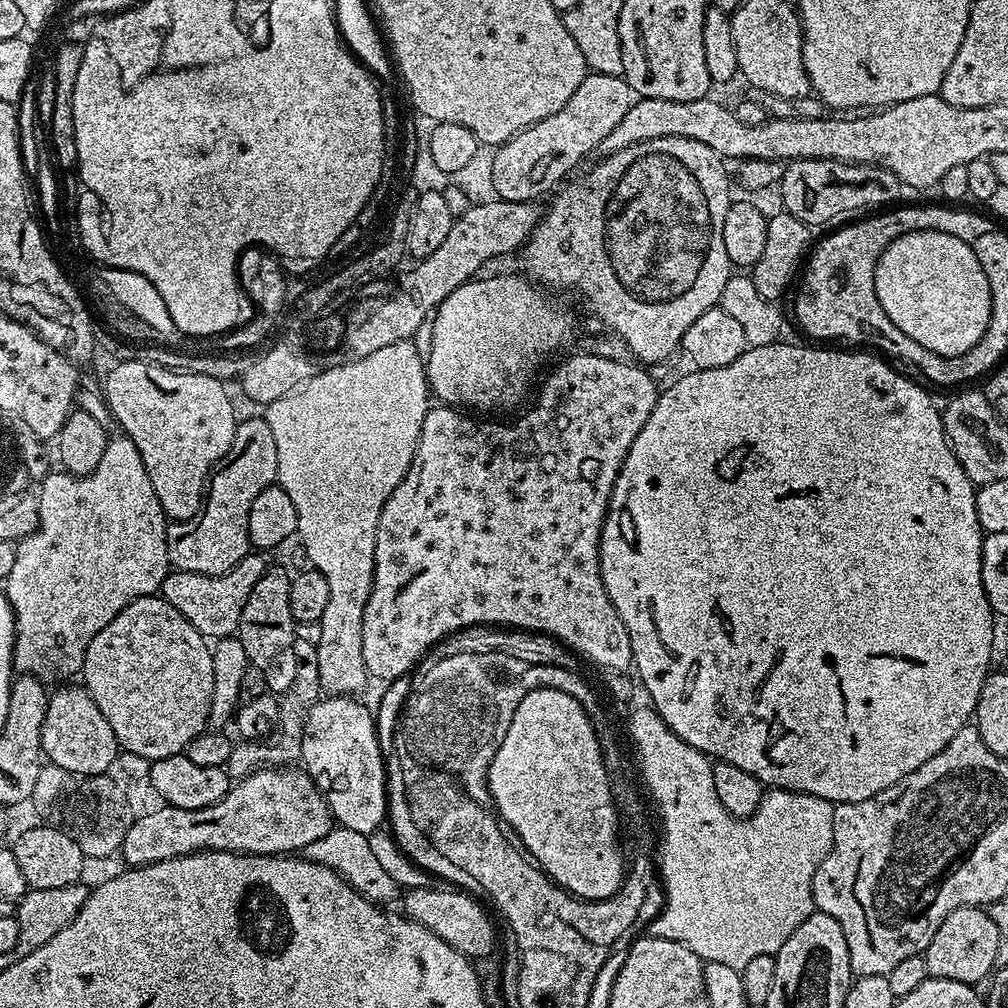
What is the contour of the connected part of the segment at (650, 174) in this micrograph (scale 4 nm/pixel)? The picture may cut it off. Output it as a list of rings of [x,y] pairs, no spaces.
[[[654,138],[650,142],[638,142],[634,146],[626,146],[624,150],[618,150],[595,162],[597,164],[581,180],[569,179],[551,197],[552,205],[543,209],[539,224],[529,234],[522,249],[525,268],[523,271],[537,285],[545,289],[569,288],[572,292],[580,292],[581,298],[588,300],[589,310],[604,323],[601,325],[625,339],[633,357],[641,365],[653,366],[665,363],[669,359],[667,356],[680,348],[682,338],[686,330],[690,330],[690,325],[701,314],[706,314],[706,310],[719,305],[722,290],[726,290],[726,282],[734,274],[734,265],[730,262],[726,254],[726,246],[722,243],[722,222],[726,222],[726,210],[730,203],[728,172],[724,169],[725,161],[717,152],[710,150],[710,146],[702,146],[702,142],[694,142],[690,138]]]

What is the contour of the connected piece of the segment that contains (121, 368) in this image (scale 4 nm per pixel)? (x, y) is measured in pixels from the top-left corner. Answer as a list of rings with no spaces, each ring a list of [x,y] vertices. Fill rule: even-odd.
[[[121,360],[117,368],[104,380],[102,395],[107,400],[123,435],[129,436],[146,462],[146,474],[154,482],[154,494],[162,502],[162,510],[169,521],[179,522],[198,514],[206,495],[206,485],[218,461],[234,442],[237,419],[231,405],[230,392],[225,381],[175,368],[163,368],[146,360]]]

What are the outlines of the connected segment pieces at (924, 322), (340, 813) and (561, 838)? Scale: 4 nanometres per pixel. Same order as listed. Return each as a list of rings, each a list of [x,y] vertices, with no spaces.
[[[906,230],[901,236],[894,237],[885,246],[884,253],[881,254],[876,263],[874,290],[878,294],[880,310],[886,314],[886,318],[890,318],[890,322],[894,322],[894,326],[898,326],[898,330],[902,330],[902,334],[906,334],[906,338],[914,338],[914,342],[918,342],[918,346],[922,346],[939,356],[966,354],[980,341],[982,334],[988,332],[988,323],[992,317],[992,295],[990,294],[990,282],[986,278],[986,270],[982,270],[982,262],[978,262],[971,244],[967,244],[962,238],[954,238],[952,234],[942,234],[939,230],[932,230],[932,232]]]
[[[355,695],[320,698],[309,707],[300,760],[318,786],[337,825],[371,834],[385,823],[388,810],[386,756],[376,737],[376,720]]]
[[[530,689],[523,695],[518,699],[518,708],[513,711],[513,721],[510,722],[510,728],[506,730],[502,746],[498,746],[498,754],[495,755],[493,764],[493,779],[500,780],[501,784],[508,788],[508,796],[502,794],[498,800],[500,808],[504,808],[504,820],[512,828],[520,828],[522,842],[526,842],[528,848],[532,848],[532,853],[548,867],[548,872],[552,872],[552,876],[560,876],[560,880],[564,880],[564,884],[568,884],[568,888],[576,888],[576,892],[584,892],[584,896],[608,896],[608,892],[612,892],[612,888],[616,888],[616,880],[620,880],[620,856],[616,856],[616,848],[612,848],[612,839],[618,834],[618,828],[616,828],[618,813],[611,800],[606,766],[603,765],[602,750],[599,748],[599,740],[596,737],[597,725],[592,725],[592,720],[588,717],[589,709],[582,707],[574,697],[562,693],[561,690]]]

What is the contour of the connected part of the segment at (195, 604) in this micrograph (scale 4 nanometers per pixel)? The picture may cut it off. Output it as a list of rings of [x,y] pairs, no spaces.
[[[249,554],[242,557],[239,564],[226,570],[226,574],[221,576],[169,571],[168,577],[164,579],[162,599],[174,606],[174,610],[178,610],[178,614],[182,614],[182,618],[186,618],[186,622],[190,622],[190,626],[194,626],[194,630],[201,632],[205,638],[215,641],[214,639],[220,640],[231,632],[233,635],[239,629],[242,606],[246,606],[250,590],[254,590],[258,578],[269,571],[270,564],[260,556],[263,555]]]

